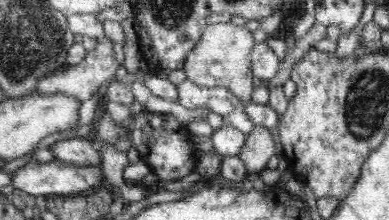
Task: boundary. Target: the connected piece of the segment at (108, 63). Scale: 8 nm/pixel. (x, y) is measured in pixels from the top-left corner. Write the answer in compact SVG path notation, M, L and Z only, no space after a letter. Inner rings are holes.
M105 37L103 41L98 41L91 51L86 52L85 58L80 63L76 65L65 63L60 69L57 72L53 72L53 74L49 74L49 76L45 76L45 78L41 78L36 83L36 87L31 94L36 93L41 96L68 94L68 96L76 98L81 103L87 102L91 98L91 94L99 91L99 94L101 94L101 91L105 90L106 85L116 79L119 62L117 61L115 51L113 51L112 41L106 40Z

